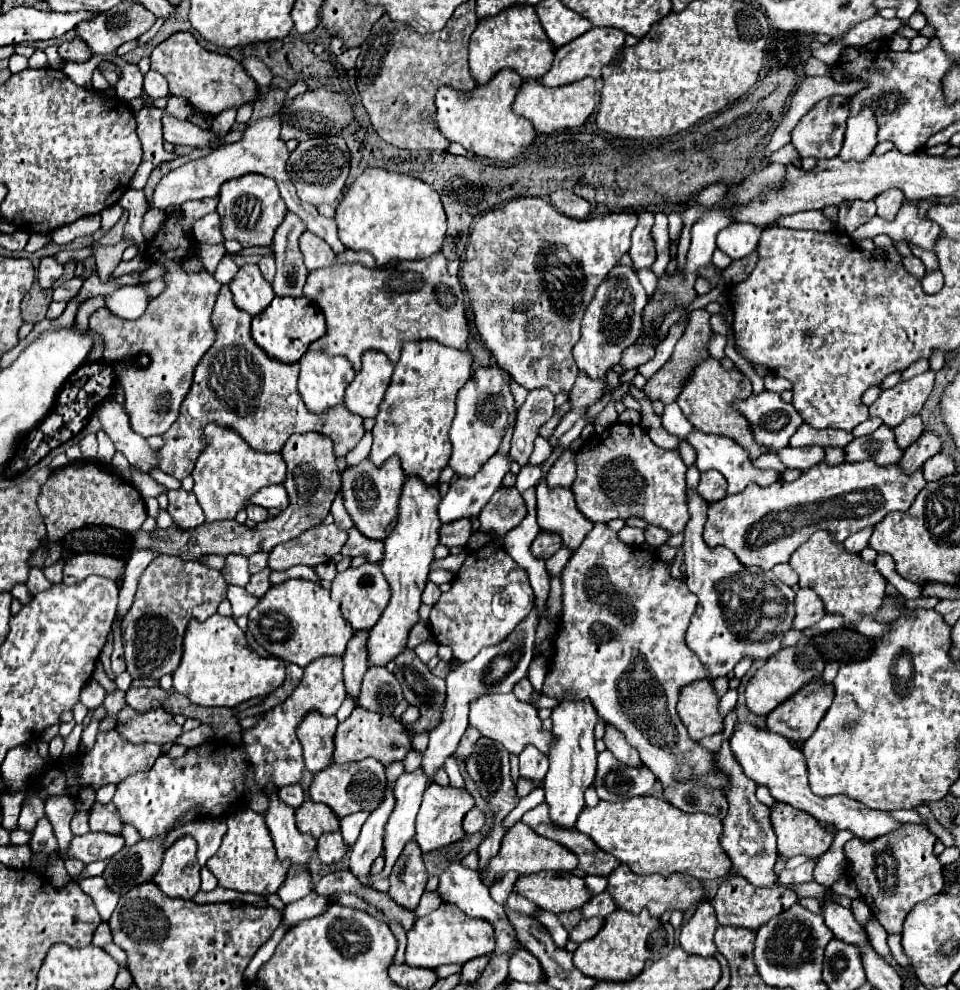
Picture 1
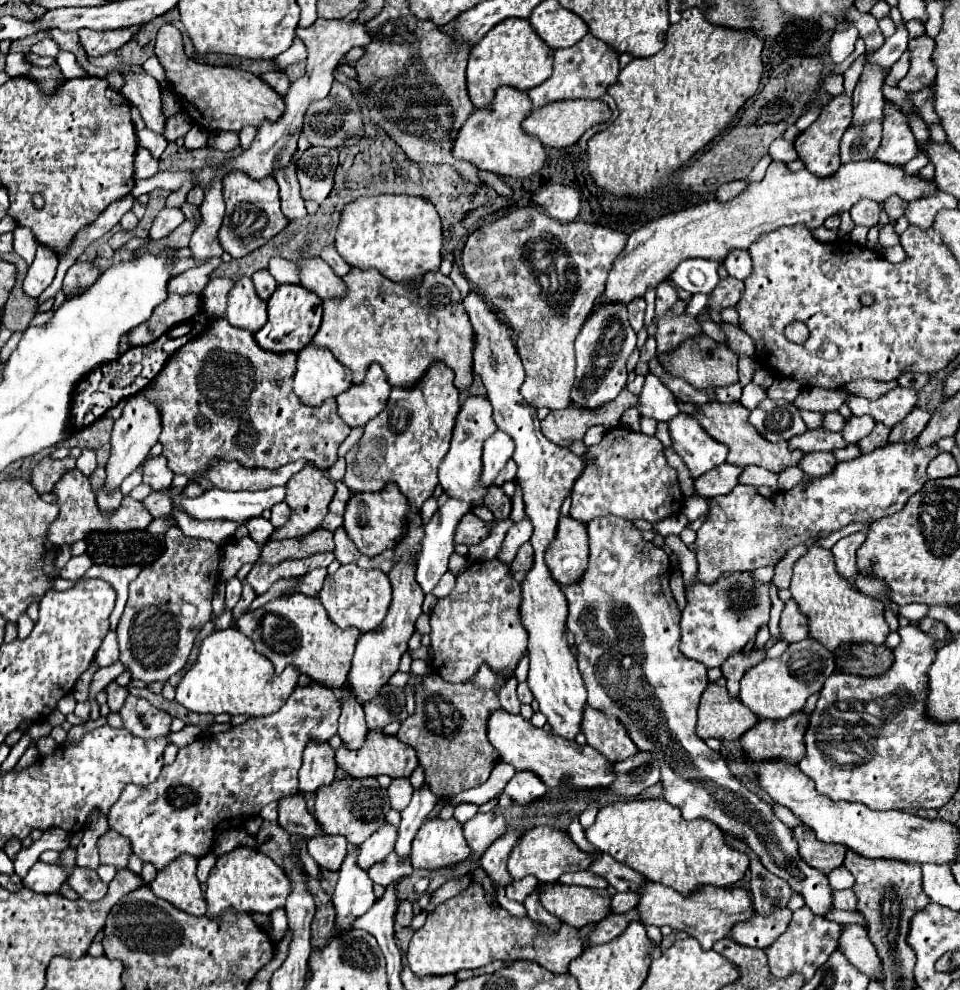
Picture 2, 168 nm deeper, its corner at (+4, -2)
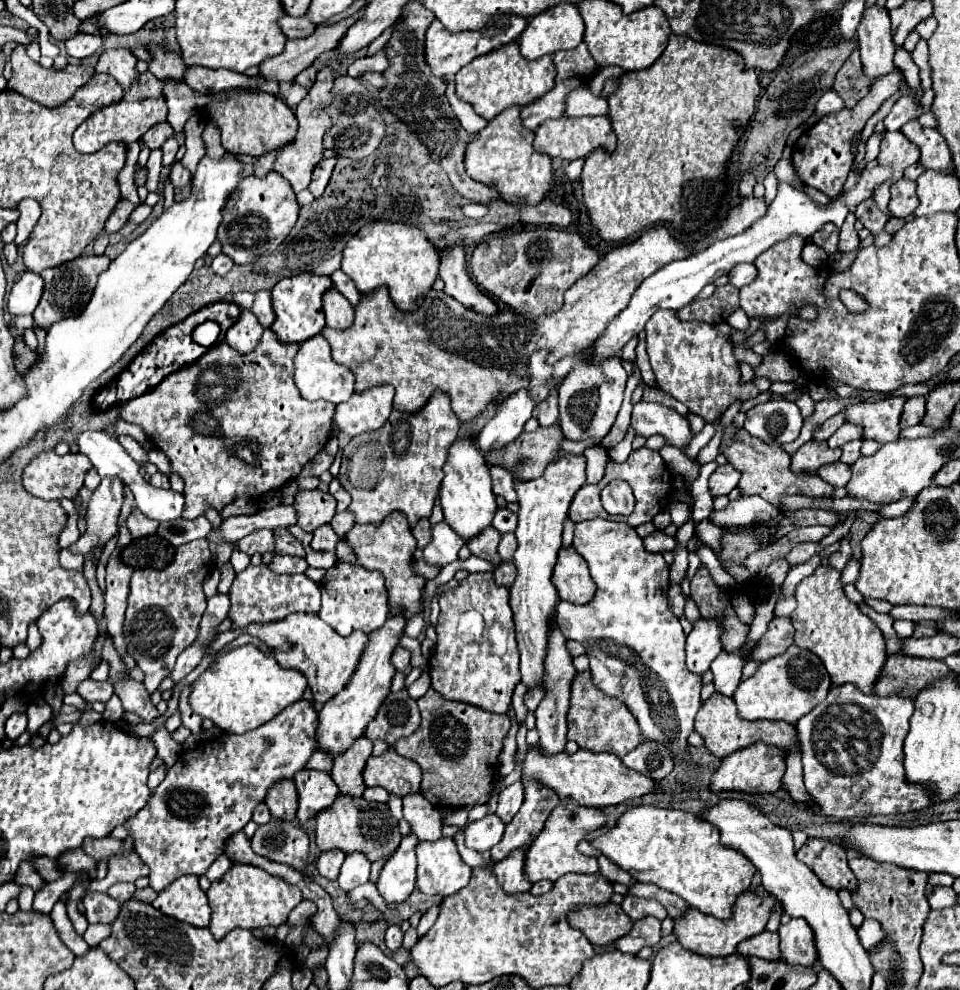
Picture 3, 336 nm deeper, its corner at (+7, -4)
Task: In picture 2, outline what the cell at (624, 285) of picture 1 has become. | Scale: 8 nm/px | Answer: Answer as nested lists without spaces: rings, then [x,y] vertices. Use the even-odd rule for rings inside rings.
[[[602,303],[584,321],[576,337],[576,381],[572,387],[572,405],[596,409],[612,401],[626,387],[626,359],[636,347],[636,333],[628,321],[624,303]]]

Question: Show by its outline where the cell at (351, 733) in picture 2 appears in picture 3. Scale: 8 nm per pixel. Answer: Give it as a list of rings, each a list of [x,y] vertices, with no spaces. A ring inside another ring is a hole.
[[[361,737],[361,739],[357,739],[357,743],[353,743],[353,749],[345,751],[345,755],[339,755],[335,759],[331,777],[343,795],[349,795],[353,799],[363,795],[365,783],[363,783],[361,773],[367,765],[367,759],[371,757],[371,749],[373,749],[373,743],[369,743],[369,739],[365,739],[365,737]]]

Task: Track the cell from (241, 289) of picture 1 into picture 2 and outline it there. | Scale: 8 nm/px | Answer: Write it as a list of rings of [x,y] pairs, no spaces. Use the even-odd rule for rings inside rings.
[[[240,277],[228,295],[226,319],[242,329],[258,331],[266,321],[266,303],[260,301],[250,277]]]

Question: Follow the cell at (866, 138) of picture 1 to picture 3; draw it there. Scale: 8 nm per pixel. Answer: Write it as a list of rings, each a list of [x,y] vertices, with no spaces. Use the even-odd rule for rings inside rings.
[[[873,5],[863,11],[857,27],[857,39],[863,67],[871,81],[877,79],[877,75],[885,75],[885,71],[893,71],[895,47],[891,41],[889,11],[885,7]]]

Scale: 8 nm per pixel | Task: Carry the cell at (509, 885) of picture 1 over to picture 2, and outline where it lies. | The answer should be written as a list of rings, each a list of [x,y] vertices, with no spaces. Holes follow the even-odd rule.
[[[514,831],[506,833],[498,841],[494,841],[480,859],[482,869],[490,875],[492,883],[496,883],[498,887],[506,887],[512,881],[512,877],[506,869],[506,859],[508,859],[508,853],[518,837],[520,837],[520,833],[514,833]]]

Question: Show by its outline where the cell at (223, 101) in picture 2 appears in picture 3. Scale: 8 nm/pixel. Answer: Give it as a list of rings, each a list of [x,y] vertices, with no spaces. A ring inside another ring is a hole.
[[[221,91],[215,97],[229,95],[227,101],[215,99],[207,109],[205,117],[215,121],[221,127],[223,147],[229,153],[245,153],[253,157],[261,157],[269,151],[277,151],[295,141],[297,135],[297,117],[295,113],[279,99],[269,93],[251,93],[251,91]]]

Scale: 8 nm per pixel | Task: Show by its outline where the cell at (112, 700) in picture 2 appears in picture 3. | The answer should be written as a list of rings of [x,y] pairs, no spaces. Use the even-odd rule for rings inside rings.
[[[85,679],[77,685],[77,693],[87,701],[87,703],[95,703],[95,701],[101,701],[101,703],[107,703],[113,695],[113,685],[109,681],[93,681],[93,679]]]

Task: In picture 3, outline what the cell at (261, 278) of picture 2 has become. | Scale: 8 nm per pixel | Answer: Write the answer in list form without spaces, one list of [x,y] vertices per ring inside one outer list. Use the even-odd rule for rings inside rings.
[[[259,291],[255,295],[255,305],[253,305],[253,315],[257,317],[257,321],[267,329],[271,327],[273,319],[275,319],[275,313],[273,313],[273,307],[271,307],[271,293],[269,291]]]

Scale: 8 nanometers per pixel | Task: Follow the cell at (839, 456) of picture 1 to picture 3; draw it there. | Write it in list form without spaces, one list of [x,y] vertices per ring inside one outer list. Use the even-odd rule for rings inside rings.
[[[855,439],[855,441],[849,441],[843,445],[843,455],[841,455],[841,461],[847,463],[847,465],[853,465],[861,453],[859,453],[859,447],[861,447],[861,439]]]

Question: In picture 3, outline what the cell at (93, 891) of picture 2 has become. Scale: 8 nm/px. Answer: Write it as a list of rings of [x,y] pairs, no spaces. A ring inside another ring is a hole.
[[[87,893],[83,897],[83,905],[87,909],[85,917],[91,925],[93,923],[111,925],[121,911],[121,903],[115,899],[109,899],[107,893]]]

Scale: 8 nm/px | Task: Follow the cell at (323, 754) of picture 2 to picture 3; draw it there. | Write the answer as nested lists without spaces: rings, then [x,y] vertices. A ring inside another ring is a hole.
[[[303,769],[293,779],[297,785],[297,793],[299,793],[297,819],[301,825],[309,821],[311,817],[315,817],[317,813],[329,809],[339,795],[339,789],[333,783],[329,773]]]

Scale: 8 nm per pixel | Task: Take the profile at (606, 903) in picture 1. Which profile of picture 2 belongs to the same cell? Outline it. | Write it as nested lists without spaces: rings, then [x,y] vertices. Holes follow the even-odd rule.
[[[616,893],[610,903],[612,913],[628,913],[636,907],[636,893]]]

